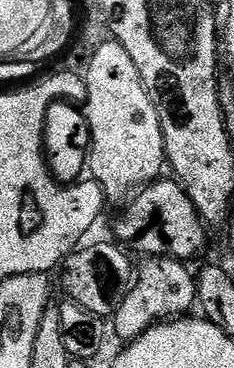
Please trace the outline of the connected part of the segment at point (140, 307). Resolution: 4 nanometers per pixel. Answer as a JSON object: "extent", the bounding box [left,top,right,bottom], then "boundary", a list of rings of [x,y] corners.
{"extent":[110,256,197,342],"boundary":[[[149,256],[141,259],[134,272],[132,288],[126,294],[122,306],[118,306],[116,315],[111,317],[110,328],[123,342],[137,340],[146,330],[165,320],[174,320],[189,315],[197,307],[196,277],[189,265],[172,256]]]}

